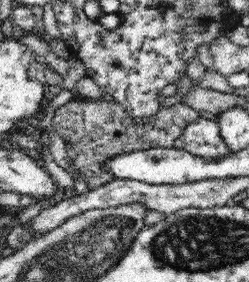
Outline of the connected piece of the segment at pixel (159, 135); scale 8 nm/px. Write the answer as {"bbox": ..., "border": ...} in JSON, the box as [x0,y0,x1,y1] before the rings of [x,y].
{"bbox":[51,96,202,190],"border":[[[76,96],[54,110],[51,127],[58,136],[69,140],[68,156],[72,164],[84,174],[89,190],[94,190],[114,180],[110,173],[104,171],[102,162],[120,154],[157,147],[174,147],[176,138],[181,138],[184,129],[200,118],[202,113],[188,106],[185,101],[181,101],[172,106],[162,106],[156,114],[156,120],[152,116],[148,124],[137,124],[136,119],[131,117],[117,101],[108,102],[100,98],[88,99]]]}

